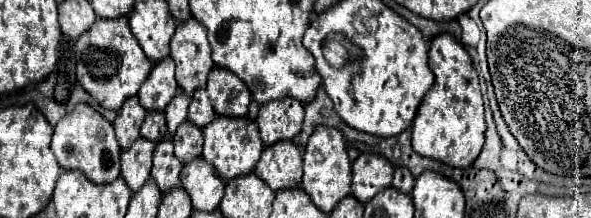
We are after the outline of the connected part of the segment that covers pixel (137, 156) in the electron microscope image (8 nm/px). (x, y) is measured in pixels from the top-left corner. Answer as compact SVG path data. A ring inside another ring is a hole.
M140 136L130 148L122 150L120 154L120 164L122 164L120 176L126 180L132 192L138 192L138 188L142 188L142 184L150 178L154 146L156 146L154 142Z

